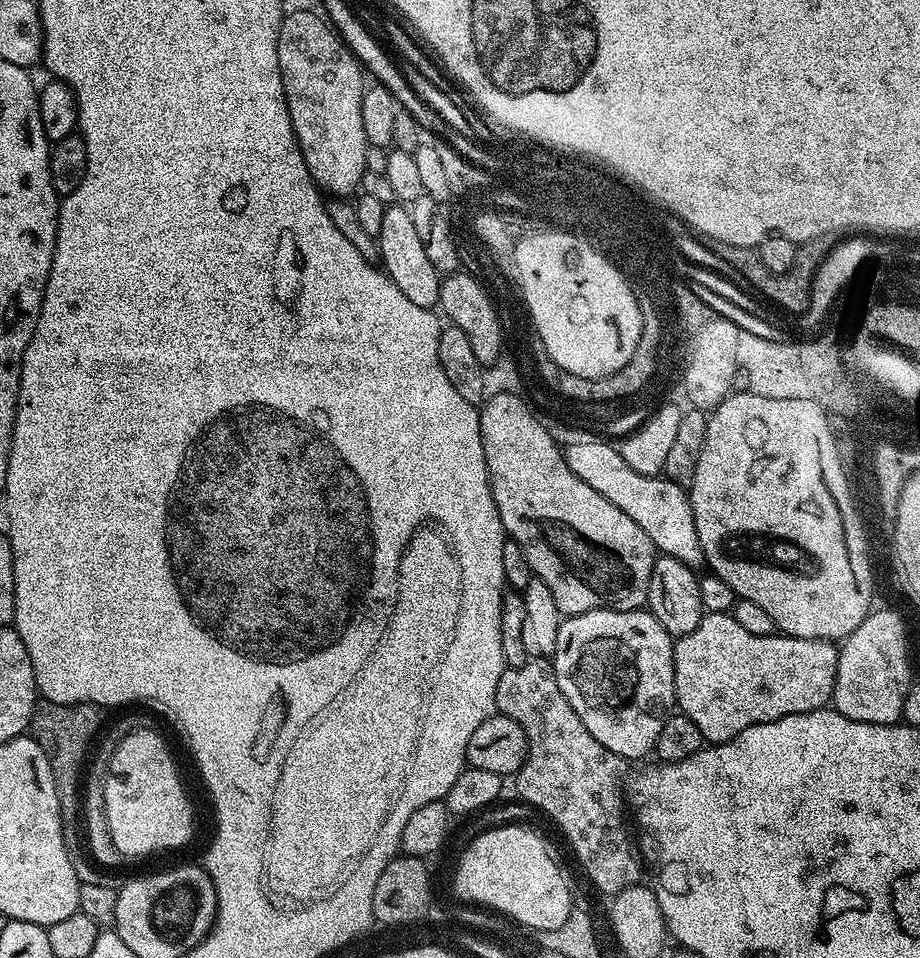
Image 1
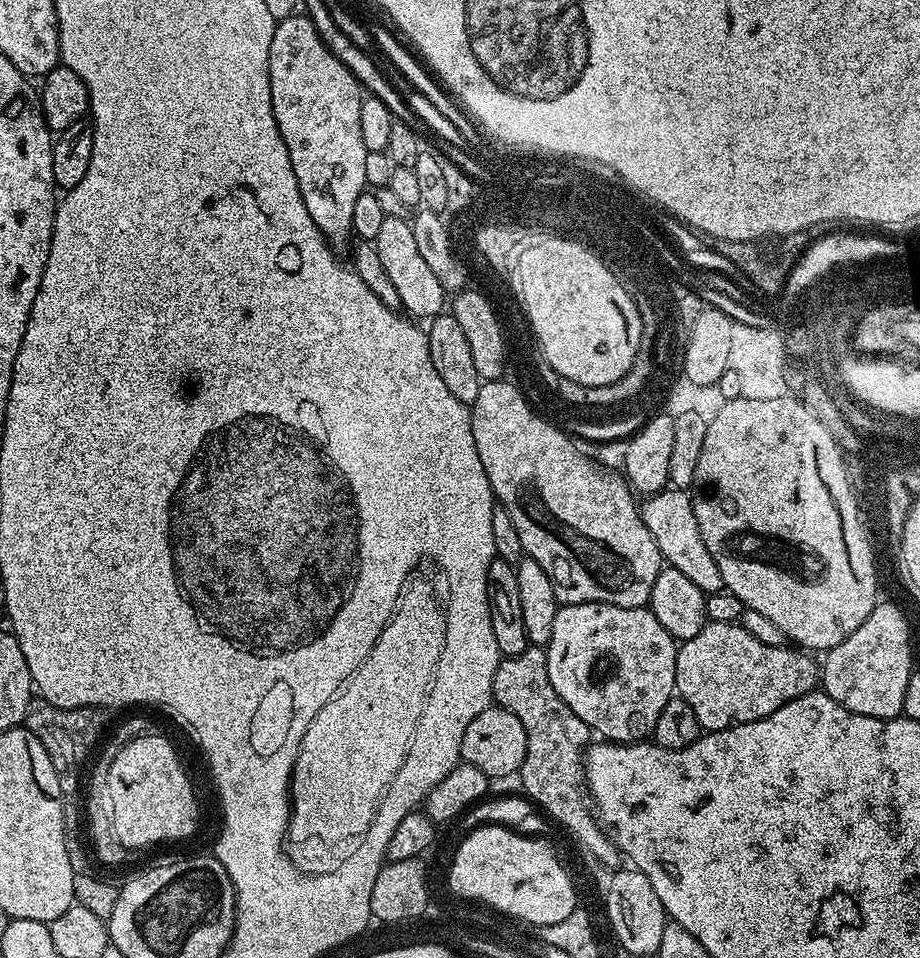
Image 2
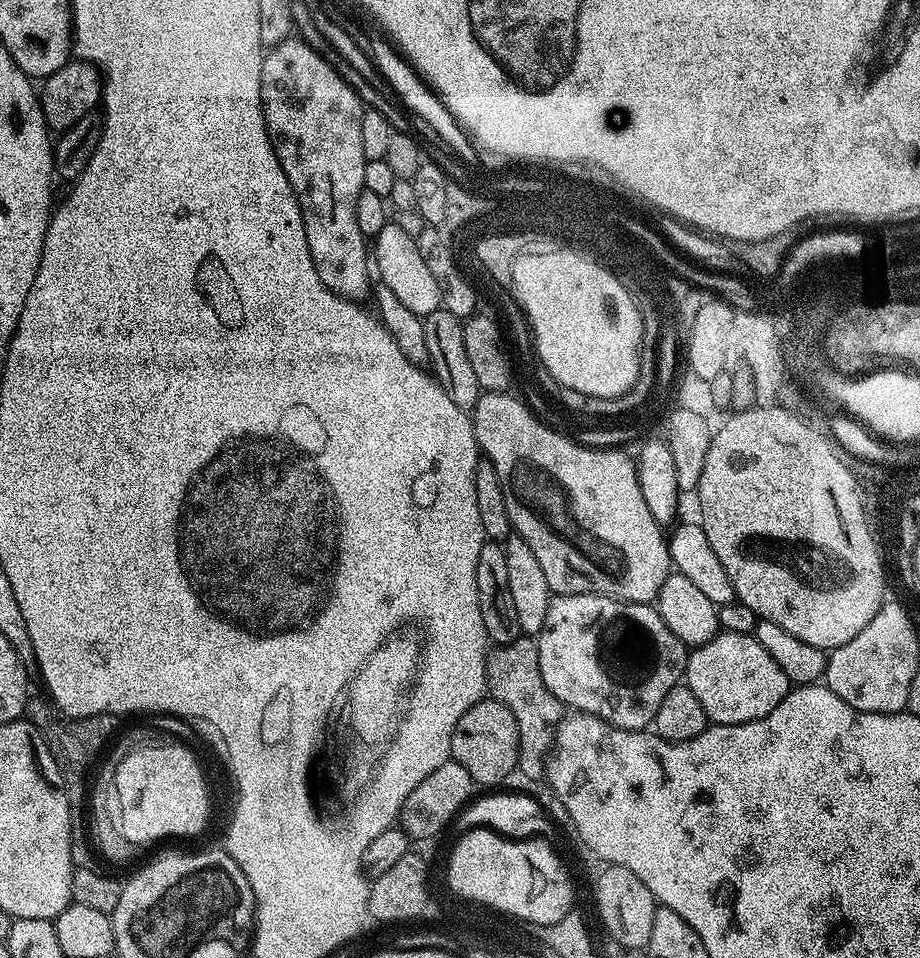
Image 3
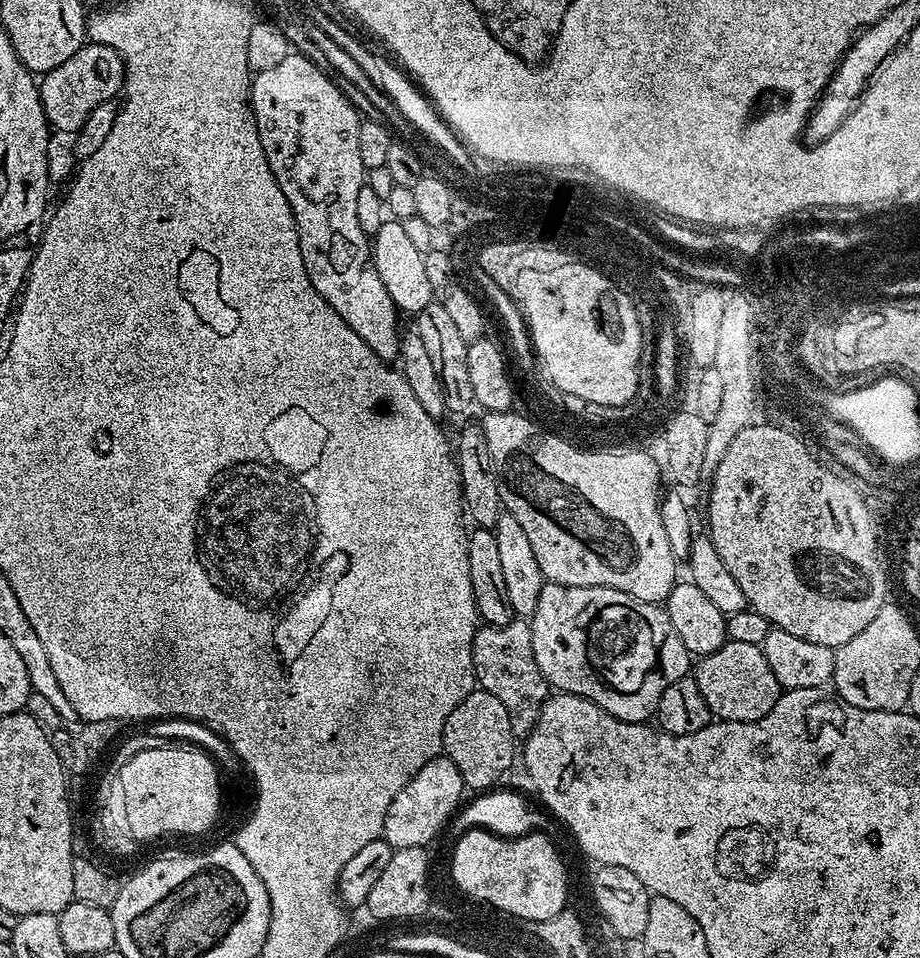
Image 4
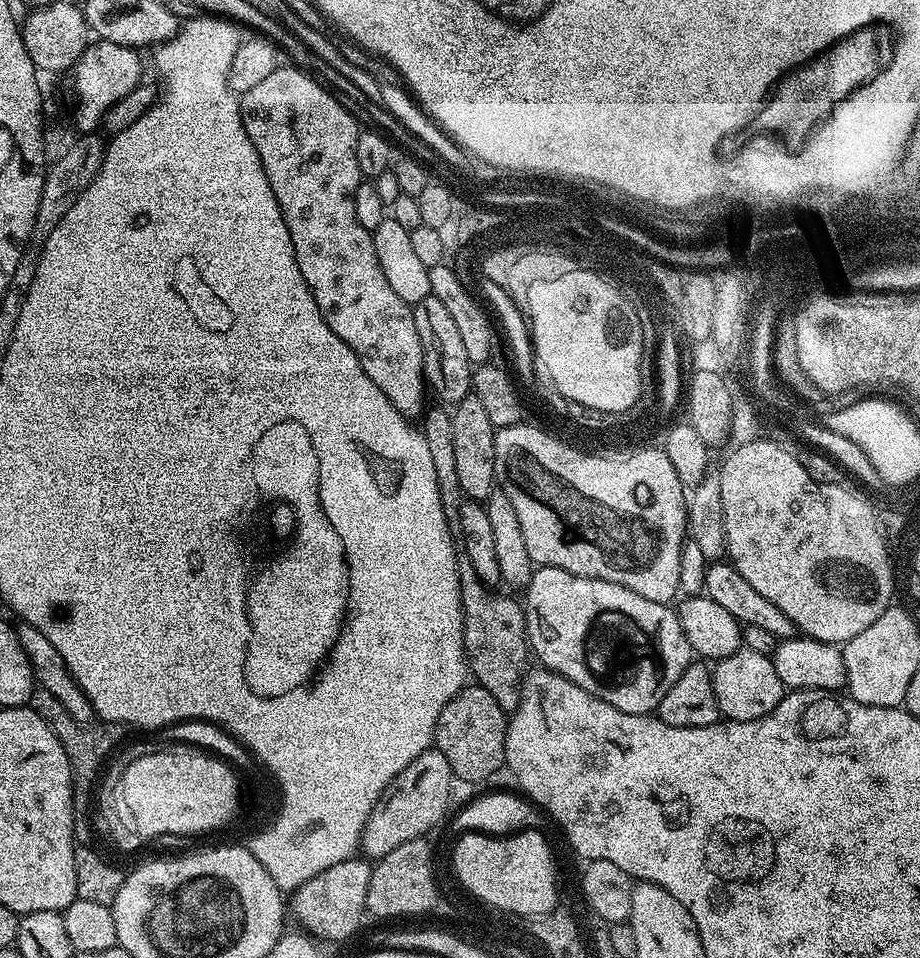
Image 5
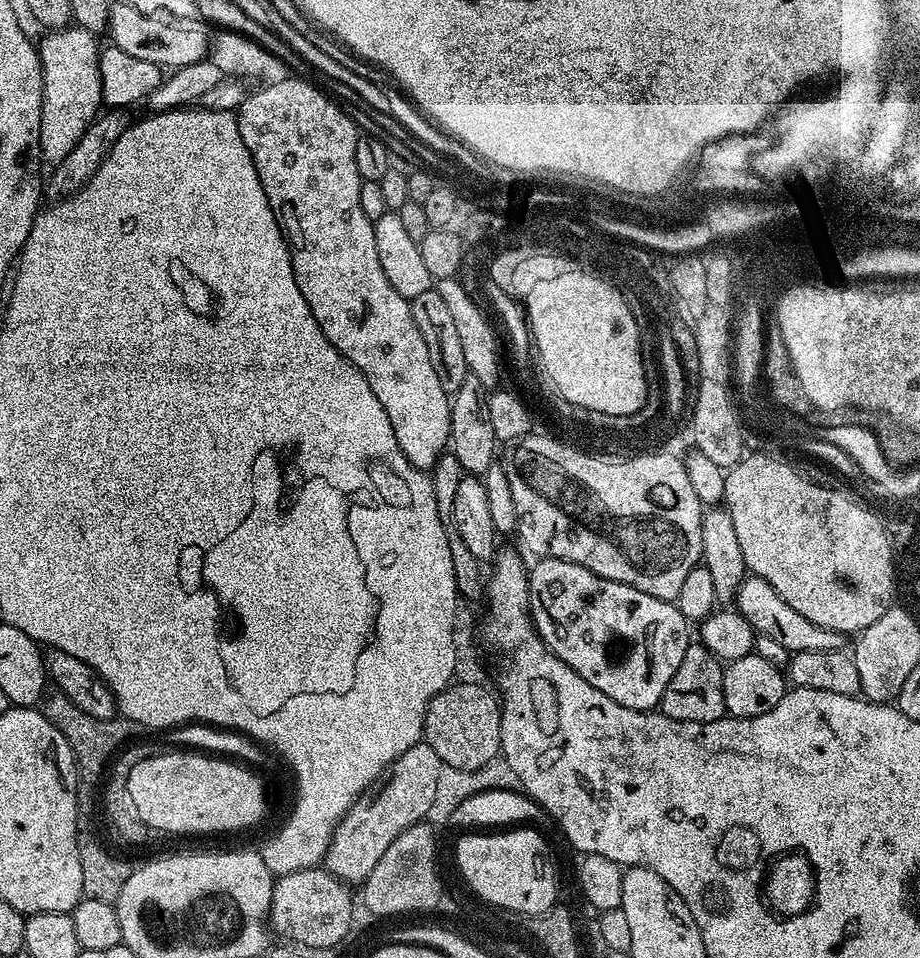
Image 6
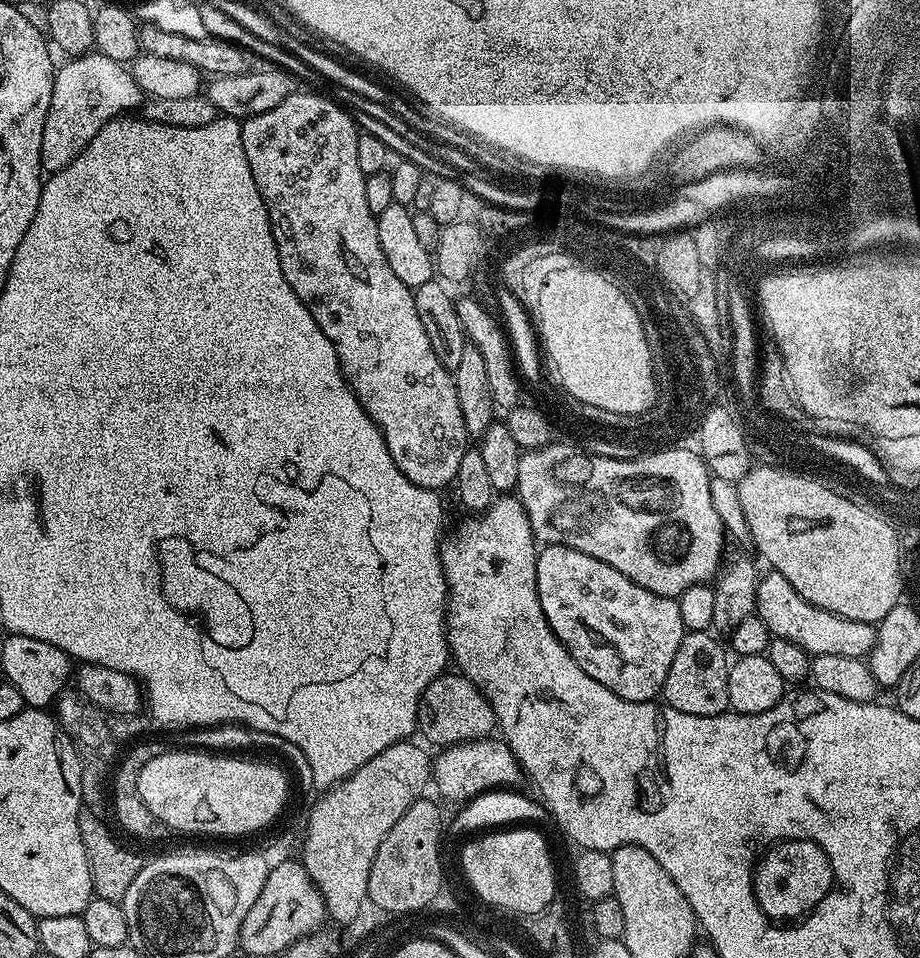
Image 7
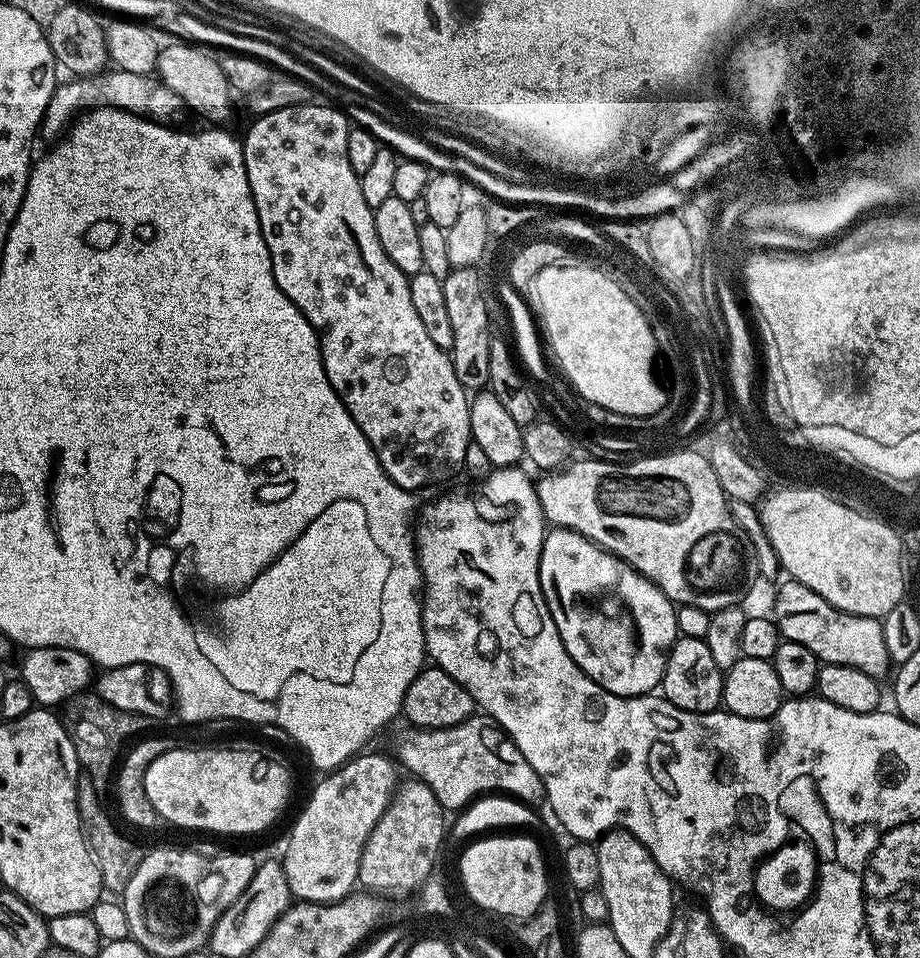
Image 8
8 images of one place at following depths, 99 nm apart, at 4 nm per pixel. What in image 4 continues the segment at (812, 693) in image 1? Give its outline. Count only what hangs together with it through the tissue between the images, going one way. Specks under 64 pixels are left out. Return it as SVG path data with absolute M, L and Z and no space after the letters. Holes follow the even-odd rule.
M729 640L697 664L700 665L695 665L694 675L698 690L702 690L702 698L706 698L706 706L710 706L716 720L754 722L774 710L782 689L774 670L766 663L763 647Z

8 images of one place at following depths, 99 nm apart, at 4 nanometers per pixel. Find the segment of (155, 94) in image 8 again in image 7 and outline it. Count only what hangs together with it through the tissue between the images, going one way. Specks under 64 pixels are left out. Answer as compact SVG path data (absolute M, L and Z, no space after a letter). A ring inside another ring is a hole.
M89 50L84 55L65 59L65 64L55 69L50 94L50 110L46 126L42 126L40 167L51 174L70 166L79 152L87 149L98 130L107 120L115 120L127 108L139 109L142 103L140 87L134 82L131 71L106 54Z

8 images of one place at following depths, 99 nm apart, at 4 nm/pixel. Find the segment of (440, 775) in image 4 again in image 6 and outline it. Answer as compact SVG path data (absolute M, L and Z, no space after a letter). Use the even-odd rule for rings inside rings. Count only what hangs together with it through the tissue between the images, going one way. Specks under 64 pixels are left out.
M423 742L410 746L406 754L397 756L379 787L359 796L351 810L341 818L323 858L328 871L349 886L363 885L370 870L378 866L378 858L390 850L390 842L394 842L402 830L429 819L431 812L428 811L435 806L436 795L440 792L440 772L442 765L438 754Z

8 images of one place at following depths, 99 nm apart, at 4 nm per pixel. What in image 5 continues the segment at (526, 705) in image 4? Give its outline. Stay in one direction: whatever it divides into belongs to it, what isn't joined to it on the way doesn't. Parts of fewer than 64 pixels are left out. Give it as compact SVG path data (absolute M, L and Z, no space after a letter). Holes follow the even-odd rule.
M457 555L460 597L464 615L464 654L467 667L476 675L475 683L484 688L502 706L505 714L515 712L520 705L520 687L529 671L528 633L524 630L524 609L519 599L499 596L496 590L483 584L474 574L470 558Z

